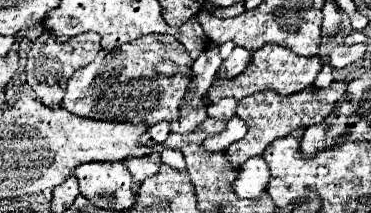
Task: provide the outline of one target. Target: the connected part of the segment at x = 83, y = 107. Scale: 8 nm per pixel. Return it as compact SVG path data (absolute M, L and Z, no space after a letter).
M144 35L114 51L102 49L88 67L78 69L70 77L60 105L78 117L100 121L148 125L176 121L180 103L192 81L190 67L192 59L184 45L180 45L172 35Z

